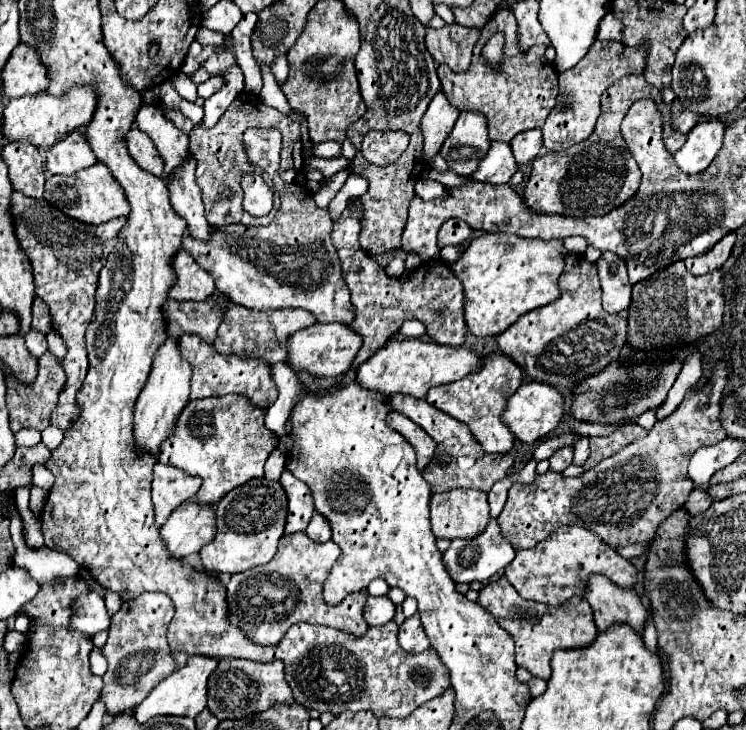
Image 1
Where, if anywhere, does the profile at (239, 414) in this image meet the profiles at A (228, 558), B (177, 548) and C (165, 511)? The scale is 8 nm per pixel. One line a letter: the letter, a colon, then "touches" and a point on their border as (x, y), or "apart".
A: touches (236, 488)
B: touches (203, 503)
C: touches (183, 471)

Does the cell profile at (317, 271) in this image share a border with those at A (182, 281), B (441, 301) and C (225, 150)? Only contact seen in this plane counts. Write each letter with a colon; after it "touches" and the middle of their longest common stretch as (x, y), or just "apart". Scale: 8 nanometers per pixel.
A: touches (201, 267)
B: touches (341, 272)
C: touches (279, 153)

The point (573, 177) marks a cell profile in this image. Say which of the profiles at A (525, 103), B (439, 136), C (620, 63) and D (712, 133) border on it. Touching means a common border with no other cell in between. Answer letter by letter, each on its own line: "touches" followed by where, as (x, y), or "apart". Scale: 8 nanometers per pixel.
A: apart
B: apart
C: touches (599, 112)
D: touches (682, 145)

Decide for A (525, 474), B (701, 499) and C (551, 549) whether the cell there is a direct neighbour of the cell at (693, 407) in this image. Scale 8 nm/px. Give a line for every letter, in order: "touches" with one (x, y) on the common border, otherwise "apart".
A: touches (526, 483)
B: touches (688, 496)
C: touches (574, 525)

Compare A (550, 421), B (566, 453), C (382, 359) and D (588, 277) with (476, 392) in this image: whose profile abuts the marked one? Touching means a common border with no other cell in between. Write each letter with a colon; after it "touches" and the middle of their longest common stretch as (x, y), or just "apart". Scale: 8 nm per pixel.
A: touches (504, 410)
B: apart
C: touches (456, 380)
D: touches (512, 359)

